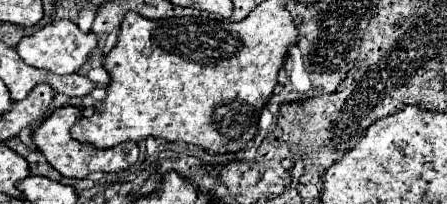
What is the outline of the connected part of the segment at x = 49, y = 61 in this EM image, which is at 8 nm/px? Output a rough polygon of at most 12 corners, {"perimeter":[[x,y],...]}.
{"perimeter":[[63,19],[17,45],[31,67],[77,73],[99,39]]}

